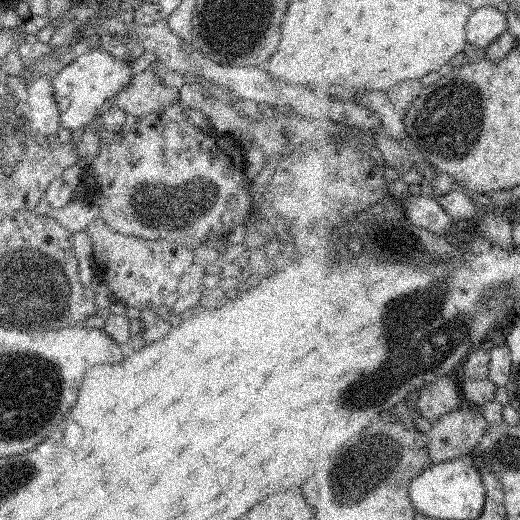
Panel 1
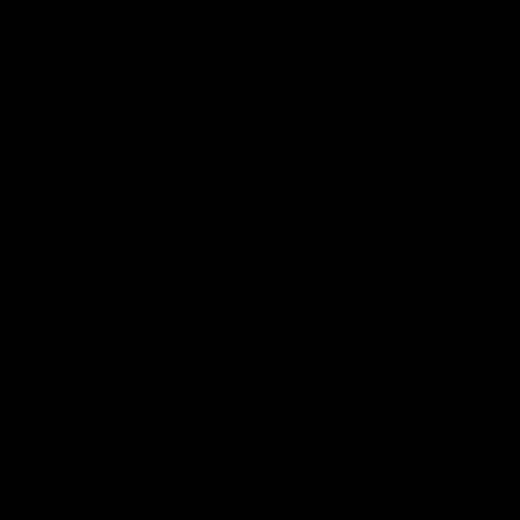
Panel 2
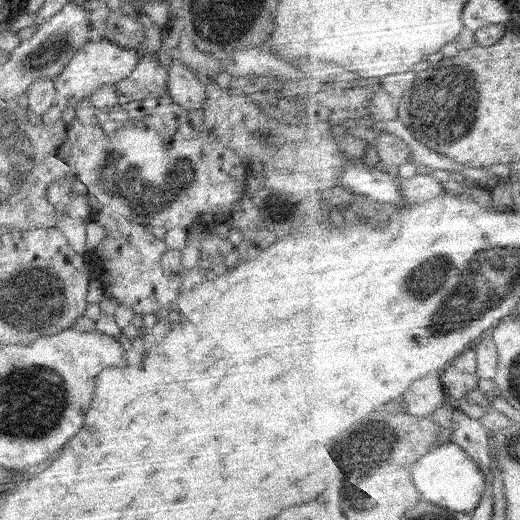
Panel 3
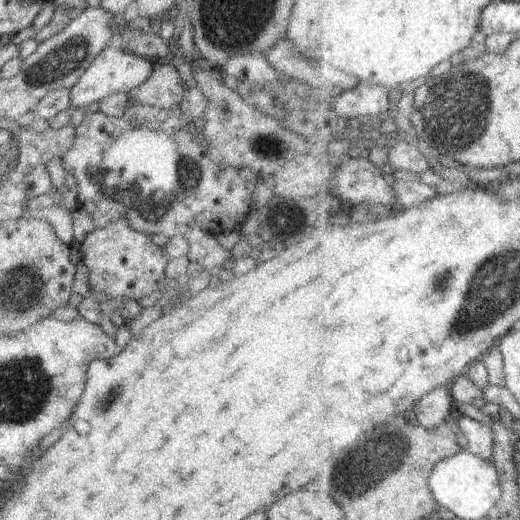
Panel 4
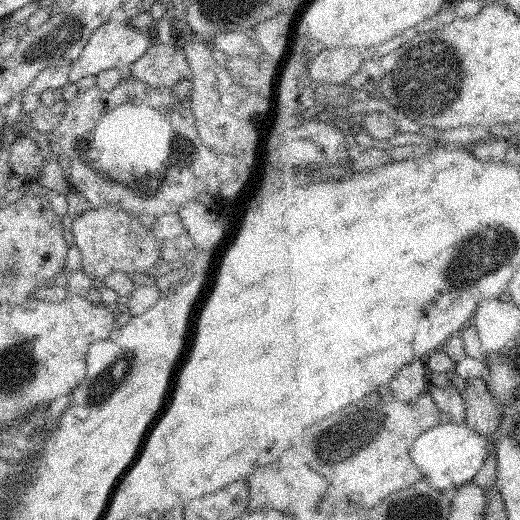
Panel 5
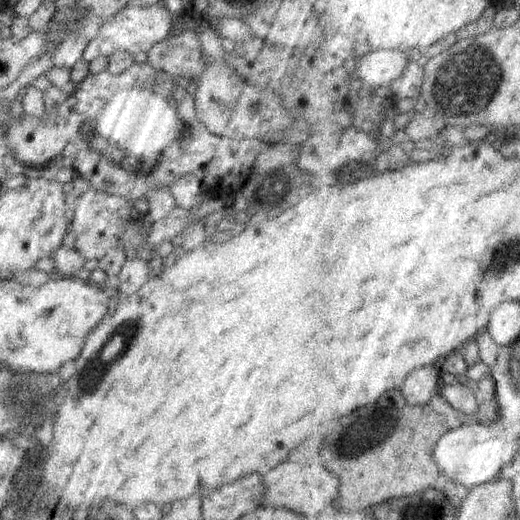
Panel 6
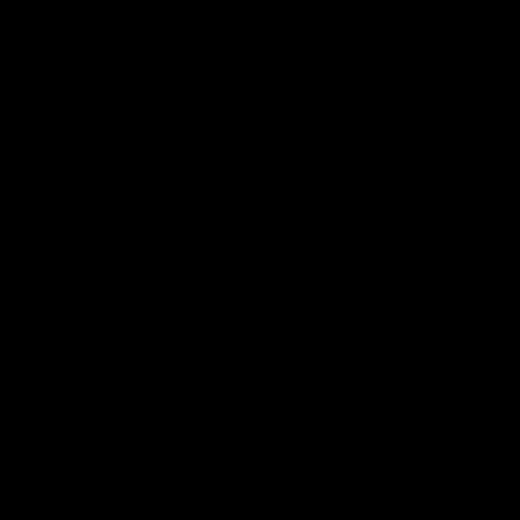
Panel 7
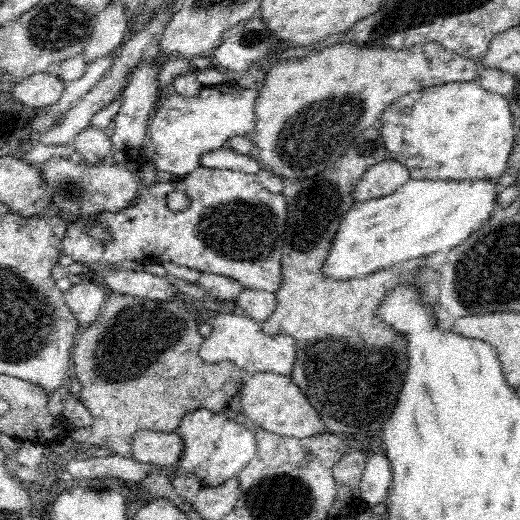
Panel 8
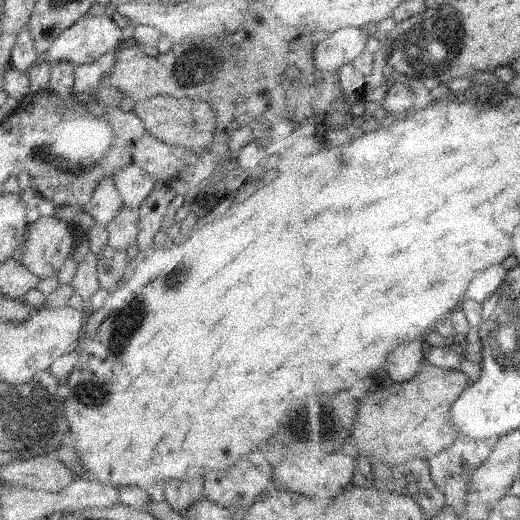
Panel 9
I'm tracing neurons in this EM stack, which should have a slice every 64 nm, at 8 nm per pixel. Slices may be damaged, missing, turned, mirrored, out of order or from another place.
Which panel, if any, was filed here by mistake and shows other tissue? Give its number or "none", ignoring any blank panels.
8

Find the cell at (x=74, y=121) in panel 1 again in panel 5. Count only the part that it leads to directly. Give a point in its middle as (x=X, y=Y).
(x=115, y=45)

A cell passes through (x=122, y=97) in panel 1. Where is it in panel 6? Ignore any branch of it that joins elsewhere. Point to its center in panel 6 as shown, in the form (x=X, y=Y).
(x=180, y=55)

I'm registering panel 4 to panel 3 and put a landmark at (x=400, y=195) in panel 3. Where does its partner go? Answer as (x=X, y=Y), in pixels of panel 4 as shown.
(x=410, y=204)

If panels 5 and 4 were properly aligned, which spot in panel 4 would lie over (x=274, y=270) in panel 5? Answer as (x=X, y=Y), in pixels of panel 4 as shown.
(x=306, y=301)

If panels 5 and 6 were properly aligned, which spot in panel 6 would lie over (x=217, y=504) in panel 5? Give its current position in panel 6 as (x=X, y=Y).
(x=231, y=500)

